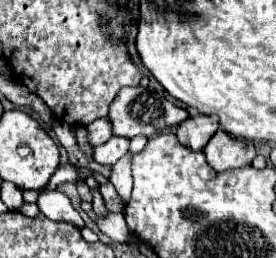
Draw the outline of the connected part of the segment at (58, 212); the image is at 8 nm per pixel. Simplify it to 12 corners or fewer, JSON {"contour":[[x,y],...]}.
{"contour":[[59,191],[41,193],[37,207],[53,221],[85,225]]}

